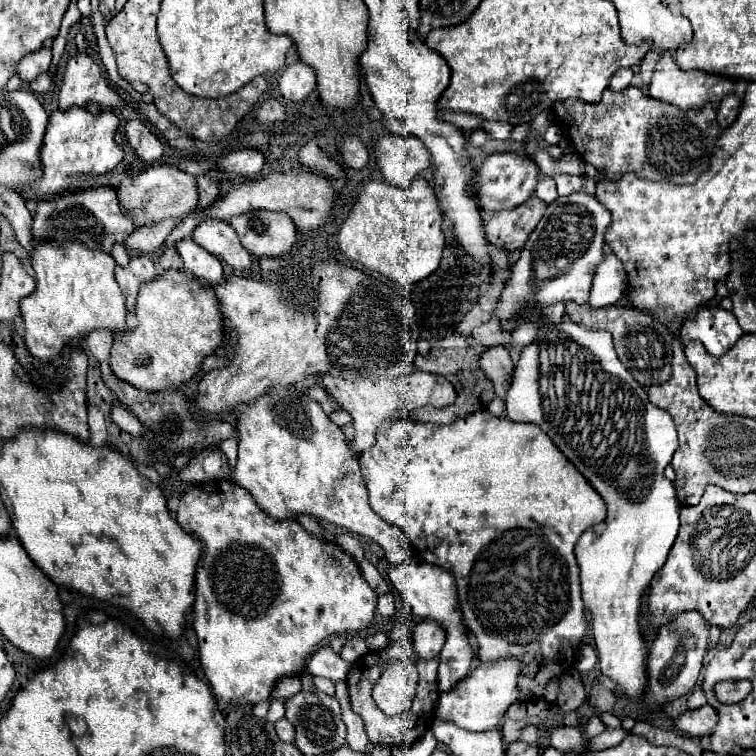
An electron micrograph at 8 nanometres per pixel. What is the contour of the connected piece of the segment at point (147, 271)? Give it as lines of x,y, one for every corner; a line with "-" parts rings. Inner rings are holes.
131,256
127,266
115,268
115,278
125,294
125,302
127,302
129,312
133,312
139,286
155,276
157,276
157,268
149,256

